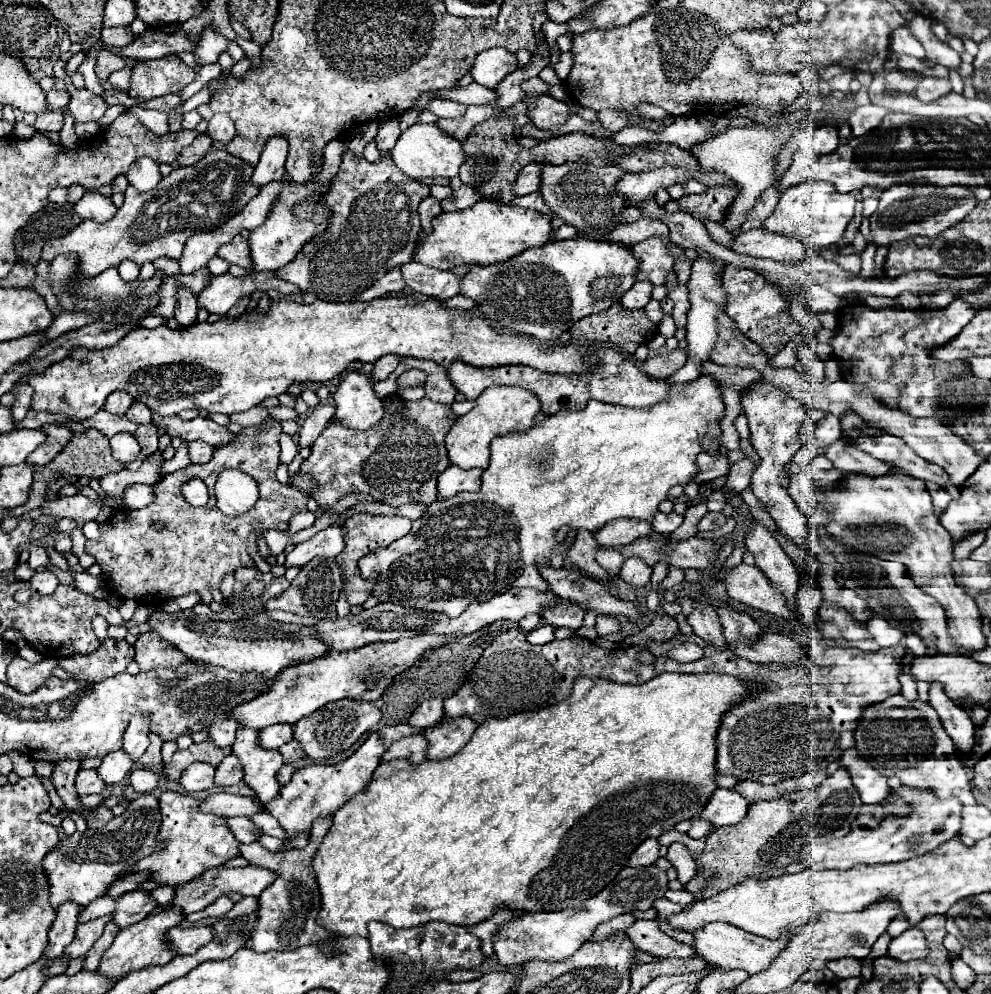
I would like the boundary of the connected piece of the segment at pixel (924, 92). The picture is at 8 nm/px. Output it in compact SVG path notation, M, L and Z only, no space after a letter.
M924 76L918 84L918 88L914 90L914 96L920 98L922 102L932 102L938 100L946 94L952 92L950 80L948 78L932 78L932 76Z

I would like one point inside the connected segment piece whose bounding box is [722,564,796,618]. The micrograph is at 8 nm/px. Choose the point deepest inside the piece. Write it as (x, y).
(747, 584)

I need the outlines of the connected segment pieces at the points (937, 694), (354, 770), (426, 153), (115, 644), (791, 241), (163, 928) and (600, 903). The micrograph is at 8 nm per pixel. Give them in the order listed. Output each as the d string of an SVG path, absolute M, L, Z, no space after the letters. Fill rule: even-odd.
M930 682L930 704L938 712L944 730L954 740L954 746L958 752L968 754L974 746L974 724L968 718L968 712L964 712L958 704L954 704L946 694L942 684Z
M398 724L398 726L384 726L378 732L370 734L370 738L360 746L360 750L350 756L348 760L334 764L334 766L326 766L326 764L310 764L304 766L300 770L296 770L296 776L292 776L292 780L280 788L280 796L276 796L276 800L270 800L266 806L266 810L278 818L280 826L284 830L288 830L290 836L298 834L298 832L308 832L312 828L312 822L318 816L328 816L334 814L342 804L346 804L350 798L354 798L358 792L362 792L366 788L366 784L372 778L372 772L378 768L380 764L380 756L388 750L388 746L394 740L400 740L408 734L414 734L416 730L408 724Z
M414 124L398 138L396 146L392 148L392 160L410 178L452 178L458 176L458 168L466 162L466 154L462 150L462 144L456 138L448 136L448 132L442 128L436 128L436 124Z
M106 636L96 652L60 658L58 666L64 668L72 680L90 684L124 672L132 660L134 646L130 646L126 640L114 640Z
M762 228L742 232L734 238L732 246L738 254L748 254L754 258L770 258L776 262L798 262L806 256L806 248L800 240L790 236L780 236L766 232Z
M170 908L158 914L150 914L144 920L122 928L120 934L116 936L116 940L112 942L112 946L106 950L98 972L110 978L122 978L128 972L140 970L140 968L148 968L148 966L160 966L160 964L168 964L174 958L174 952L168 944L168 930L174 926L180 926L186 920L186 916L178 910L178 908Z
M624 866L616 880L608 888L600 890L596 896L584 900L580 908L568 908L562 912L540 912L540 914L522 914L516 920L510 920L500 928L494 940L494 954L504 966L520 966L528 960L564 960L572 956L586 940L592 936L594 928L614 916L634 910L648 910L654 900L662 898L668 890L668 876L658 866L648 868L630 868Z

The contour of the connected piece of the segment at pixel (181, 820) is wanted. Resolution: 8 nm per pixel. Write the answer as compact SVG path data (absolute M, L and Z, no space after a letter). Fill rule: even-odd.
M164 792L160 796L160 812L162 812L162 826L160 826L160 838L168 840L162 850L156 850L154 854L138 860L134 864L134 870L138 872L152 872L152 880L168 886L182 886L184 882L190 882L192 878L200 876L202 872L210 868L218 868L230 858L240 856L238 844L232 836L232 830L228 828L226 818L204 814L200 812L200 800L192 798L182 792Z

